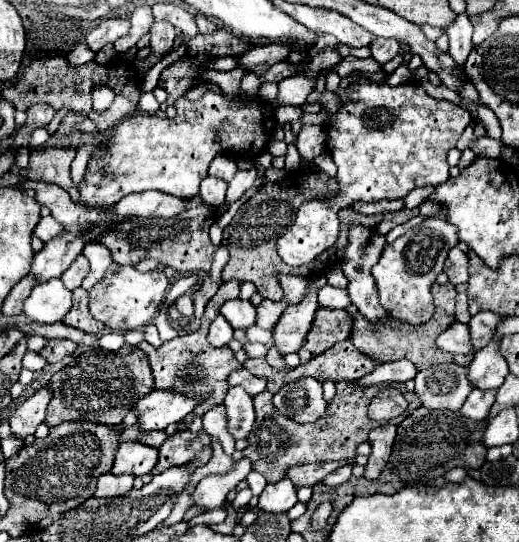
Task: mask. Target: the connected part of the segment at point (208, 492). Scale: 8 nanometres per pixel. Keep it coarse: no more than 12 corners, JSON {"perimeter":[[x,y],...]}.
{"perimeter":[[249,459],[199,481],[195,505],[211,511],[227,501],[251,471]]}

